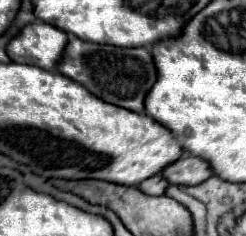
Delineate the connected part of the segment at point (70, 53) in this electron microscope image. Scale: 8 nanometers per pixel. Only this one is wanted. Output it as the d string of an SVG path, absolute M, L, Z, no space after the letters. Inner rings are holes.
M70 35L64 59L56 67L58 73L70 77L72 81L84 85L92 95L114 103L118 107L144 113L144 99L152 85L156 83L156 65L152 59L150 49L136 47L136 49L122 49L122 47L108 47L98 43L88 43Z

